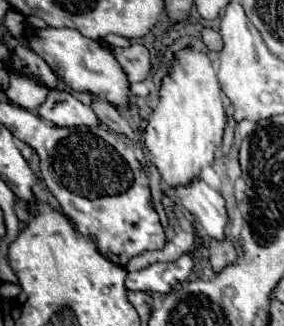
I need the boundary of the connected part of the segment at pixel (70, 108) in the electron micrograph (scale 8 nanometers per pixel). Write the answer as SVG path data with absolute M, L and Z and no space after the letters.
M51 89L45 105L41 105L37 109L37 113L39 113L39 117L45 117L47 121L55 123L57 127L75 127L75 125L91 127L91 125L99 123L95 119L95 113L91 111L91 107L77 101L71 93L59 91L59 89Z

